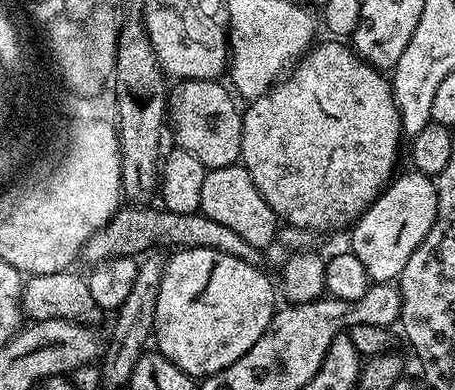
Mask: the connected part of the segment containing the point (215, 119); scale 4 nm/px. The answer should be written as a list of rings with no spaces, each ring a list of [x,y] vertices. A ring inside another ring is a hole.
[[[221,79],[184,80],[168,96],[168,120],[171,125],[174,123],[173,143],[200,158],[207,170],[237,164],[242,154],[242,112],[234,105],[231,89],[222,83]]]

